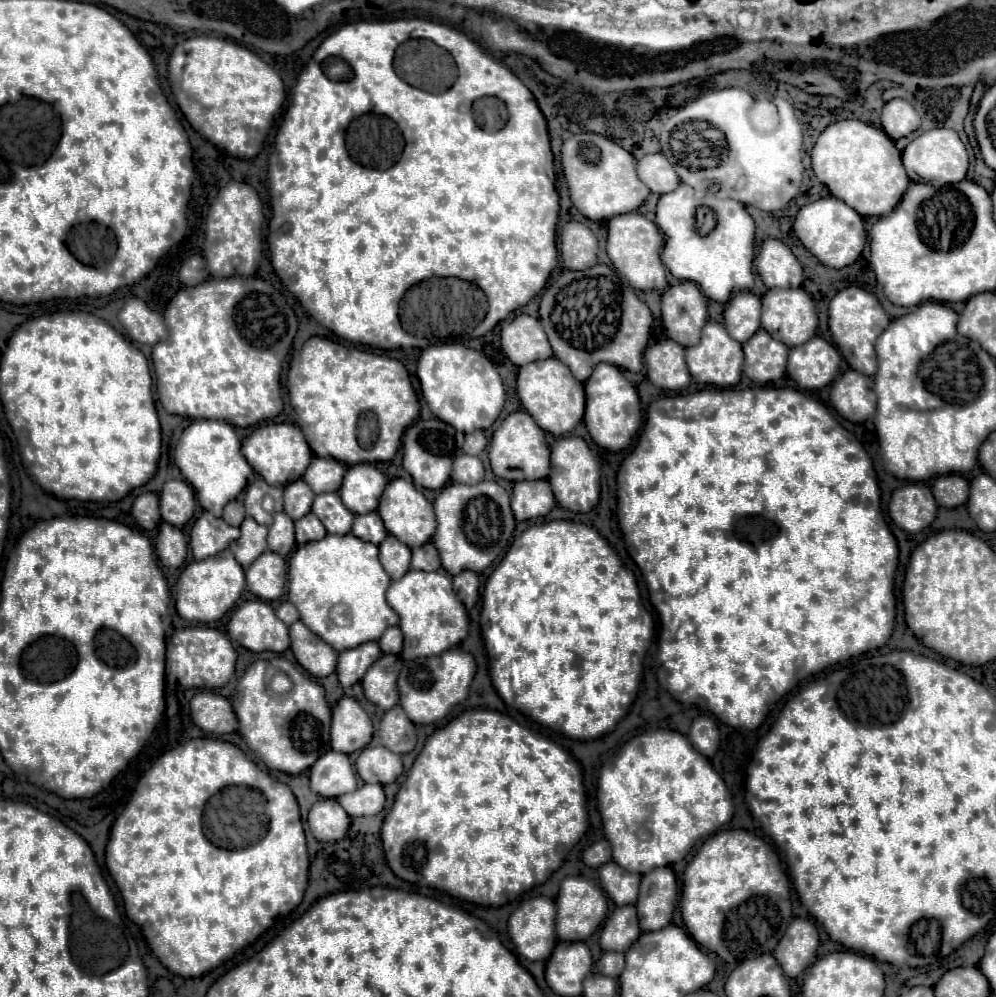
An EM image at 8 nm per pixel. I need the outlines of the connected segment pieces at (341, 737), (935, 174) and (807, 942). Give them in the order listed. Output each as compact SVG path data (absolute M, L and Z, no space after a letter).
M343 696L333 706L331 748L335 752L351 754L365 748L371 736L373 736L373 724L367 712L359 706L355 698Z
M935 128L935 130L923 132L921 136L917 136L903 150L903 166L907 170L907 176L913 182L943 186L943 184L953 184L953 182L965 180L967 170L969 170L969 156L967 156L967 150L955 130Z
M795 918L789 924L785 938L781 938L773 954L783 974L795 978L815 960L817 946L819 946L819 936L815 924L805 918Z

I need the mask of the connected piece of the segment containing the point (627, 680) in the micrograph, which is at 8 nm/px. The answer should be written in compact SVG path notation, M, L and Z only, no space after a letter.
M553 520L537 524L537 526L529 526L519 538L515 538L515 542L507 550L505 558L493 570L493 574L489 576L489 580L485 584L481 628L483 628L487 656L489 656L491 682L495 686L495 690L499 692L499 696L505 700L505 704L515 706L517 710L521 710L525 716L529 716L537 724L557 730L575 740L595 740L607 732L611 732L615 728L615 724L627 714L631 702L635 700L642 674L641 662L643 662L647 646L654 633L653 618L641 606L635 576L629 574L627 570L623 570L617 554L613 554L607 540L593 526L577 524L577 522L569 522L569 520Z

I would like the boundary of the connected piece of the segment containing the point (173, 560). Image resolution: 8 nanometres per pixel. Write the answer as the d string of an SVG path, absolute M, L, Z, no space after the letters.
M163 522L159 528L155 548L157 548L157 556L163 566L179 568L187 558L185 534L177 526L167 524L167 522Z

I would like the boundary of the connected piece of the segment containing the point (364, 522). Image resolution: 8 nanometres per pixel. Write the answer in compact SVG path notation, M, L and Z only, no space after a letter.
M373 512L373 514L357 514L351 534L355 534L357 538L377 546L377 544L381 544L385 540L387 530L383 526L381 516L377 512Z

